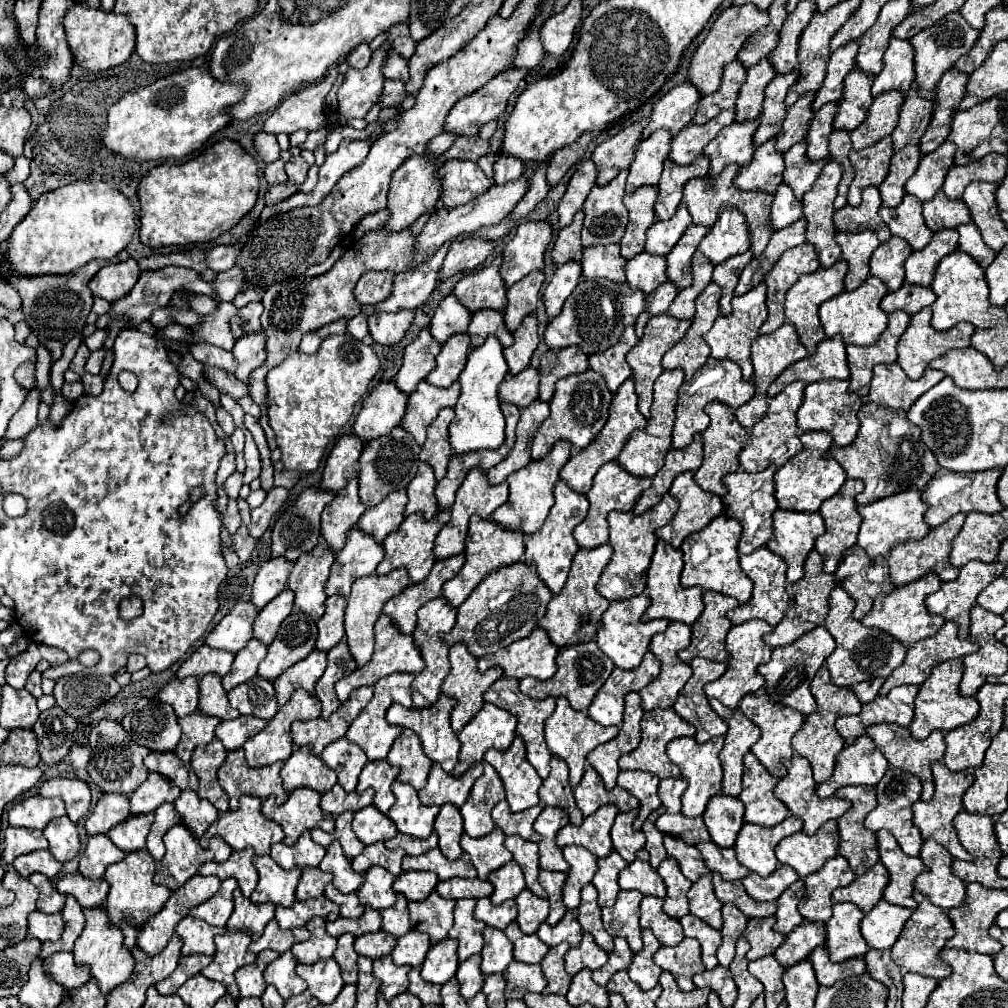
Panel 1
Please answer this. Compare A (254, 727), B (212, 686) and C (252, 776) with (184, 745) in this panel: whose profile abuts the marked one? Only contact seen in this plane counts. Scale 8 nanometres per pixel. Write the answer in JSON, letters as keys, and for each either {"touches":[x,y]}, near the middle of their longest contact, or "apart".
{"A":{"touches":[215,728]},"B":{"touches":[209,714]},"C":"apart"}

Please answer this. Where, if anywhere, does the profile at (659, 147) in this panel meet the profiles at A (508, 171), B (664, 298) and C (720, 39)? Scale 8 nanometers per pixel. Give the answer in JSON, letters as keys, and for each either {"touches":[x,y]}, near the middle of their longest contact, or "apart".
{"A":"apart","B":"apart","C":"apart"}

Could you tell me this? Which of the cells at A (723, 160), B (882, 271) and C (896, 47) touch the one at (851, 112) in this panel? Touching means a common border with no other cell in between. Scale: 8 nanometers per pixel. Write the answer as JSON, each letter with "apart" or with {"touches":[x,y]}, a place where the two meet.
{"A":"apart","B":"apart","C":{"touches":[870,89]}}

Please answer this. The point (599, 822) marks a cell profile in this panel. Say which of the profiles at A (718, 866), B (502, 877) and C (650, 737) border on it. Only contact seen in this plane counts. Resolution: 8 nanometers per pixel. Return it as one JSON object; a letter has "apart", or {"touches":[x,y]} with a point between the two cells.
{"A":"apart","B":"apart","C":"apart"}

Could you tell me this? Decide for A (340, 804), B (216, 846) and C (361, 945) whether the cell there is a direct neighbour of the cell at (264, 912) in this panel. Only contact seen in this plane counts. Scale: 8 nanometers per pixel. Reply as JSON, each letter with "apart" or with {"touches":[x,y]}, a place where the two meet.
{"A":"apart","B":"apart","C":"apart"}

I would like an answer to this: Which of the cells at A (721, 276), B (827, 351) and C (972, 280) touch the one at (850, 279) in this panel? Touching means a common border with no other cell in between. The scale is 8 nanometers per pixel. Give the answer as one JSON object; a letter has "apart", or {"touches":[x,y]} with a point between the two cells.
{"A":"apart","B":"apart","C":"apart"}

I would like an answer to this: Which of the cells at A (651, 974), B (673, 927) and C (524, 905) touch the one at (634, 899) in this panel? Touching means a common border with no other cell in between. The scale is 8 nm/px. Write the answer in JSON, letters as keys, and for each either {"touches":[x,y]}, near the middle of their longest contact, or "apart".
{"A":{"touches":[642,942]},"B":{"touches":[638,913]},"C":"apart"}

